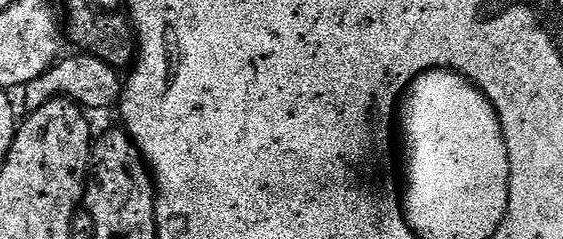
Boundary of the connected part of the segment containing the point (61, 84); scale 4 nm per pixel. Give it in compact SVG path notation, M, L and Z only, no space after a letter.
M64 56L37 79L33 79L26 85L22 93L23 101L27 104L25 107L27 113L36 113L41 107L45 107L45 103L49 103L55 97L66 97L69 101L76 101L87 111L92 111L91 109L114 110L118 106L125 88L125 81L120 70L114 69L112 65L96 57L74 56Z

